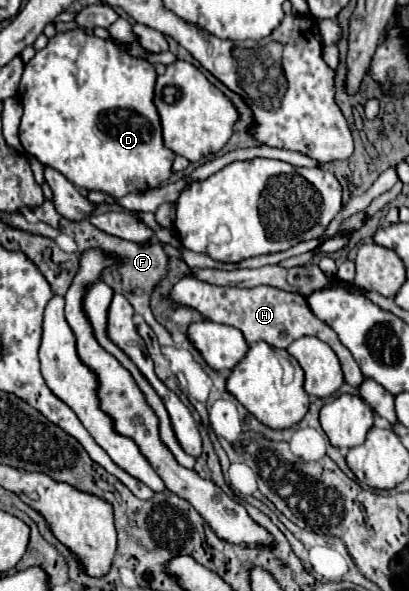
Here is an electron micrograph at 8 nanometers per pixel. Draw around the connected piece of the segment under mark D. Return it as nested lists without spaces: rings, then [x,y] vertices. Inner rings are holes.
[[[76,28],[72,32],[64,32],[64,34],[56,34],[54,38],[50,38],[48,46],[44,50],[38,50],[36,56],[24,66],[24,74],[20,80],[20,90],[18,90],[18,98],[22,102],[24,114],[22,114],[22,122],[20,122],[20,142],[24,146],[24,150],[28,154],[32,154],[34,158],[38,158],[44,166],[50,166],[58,172],[62,172],[74,186],[78,188],[86,188],[86,190],[98,190],[104,194],[110,194],[114,198],[122,198],[126,194],[134,192],[144,192],[144,190],[152,190],[158,188],[162,182],[166,182],[172,176],[172,160],[176,154],[172,154],[172,150],[164,148],[162,138],[160,138],[160,118],[156,114],[156,108],[152,106],[152,90],[154,90],[154,82],[156,82],[156,72],[154,66],[144,60],[144,58],[136,58],[130,56],[128,52],[120,50],[114,42],[110,40],[102,40],[94,34],[88,34],[82,28]]]

